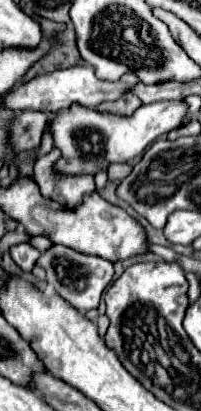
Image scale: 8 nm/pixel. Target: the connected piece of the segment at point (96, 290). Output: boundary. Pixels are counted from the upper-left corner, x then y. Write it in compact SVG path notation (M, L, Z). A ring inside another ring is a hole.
M58 244L44 250L36 264L46 270L46 282L54 286L56 294L62 296L70 306L74 306L80 312L86 312L90 308L98 308L100 296L102 296L104 288L110 284L110 280L114 276L112 262L102 260L98 256L78 254L76 250L72 250L68 246L58 246Z

